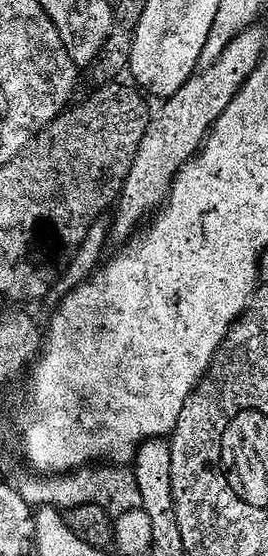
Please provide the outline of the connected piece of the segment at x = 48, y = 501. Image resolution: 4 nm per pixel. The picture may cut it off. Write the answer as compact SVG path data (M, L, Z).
M90 465L64 475L33 478L37 479L25 479L19 483L21 496L32 509L55 507L66 513L77 506L93 505L116 517L141 507L136 474L121 465Z

